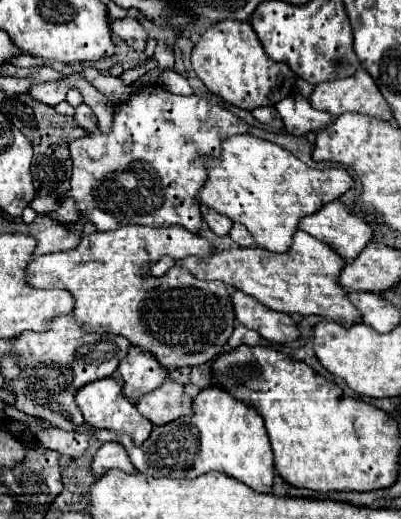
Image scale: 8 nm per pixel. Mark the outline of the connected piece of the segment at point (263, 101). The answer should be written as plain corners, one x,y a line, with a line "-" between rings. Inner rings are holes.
225,19
211,25
193,47
191,63
193,71
211,93
247,111
277,105
283,97
293,93
297,81
297,75
285,63
277,63
267,57
257,33
247,21

